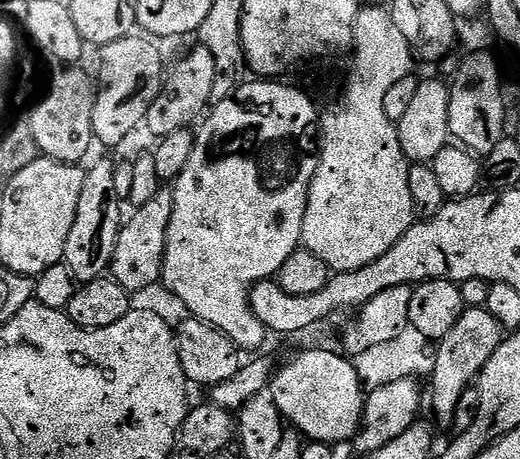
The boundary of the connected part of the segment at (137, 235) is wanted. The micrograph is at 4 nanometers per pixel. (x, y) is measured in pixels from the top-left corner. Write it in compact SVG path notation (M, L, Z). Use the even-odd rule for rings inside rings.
M164 186L154 194L154 198L150 198L150 202L146 202L146 206L135 209L131 213L133 216L123 221L118 242L114 246L110 276L128 293L144 292L151 284L161 283L164 274L166 238L170 226L170 214L173 210L172 188Z

